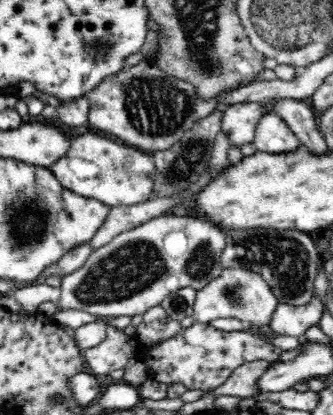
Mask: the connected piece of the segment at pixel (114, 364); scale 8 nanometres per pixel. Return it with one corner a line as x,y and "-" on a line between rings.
109,324
105,340
93,348
82,351
86,368
89,368
93,375
107,375
113,370
124,369
137,353
131,336

